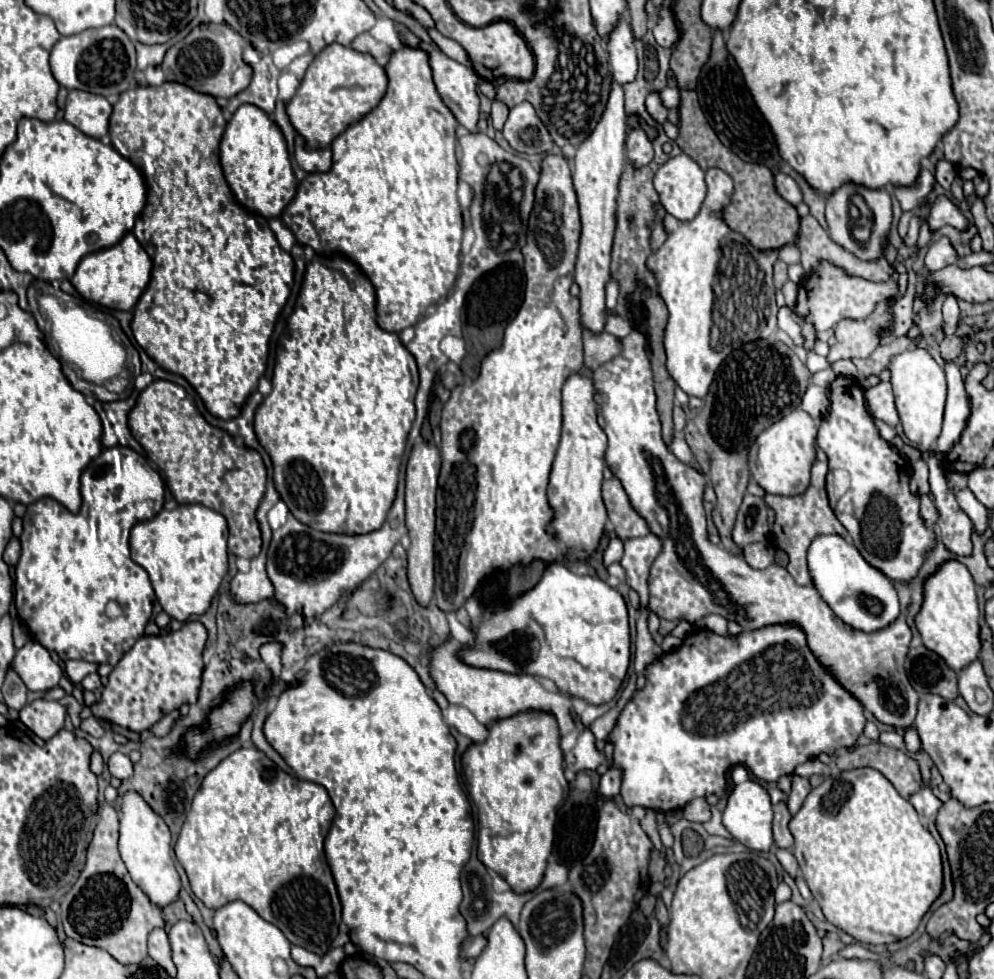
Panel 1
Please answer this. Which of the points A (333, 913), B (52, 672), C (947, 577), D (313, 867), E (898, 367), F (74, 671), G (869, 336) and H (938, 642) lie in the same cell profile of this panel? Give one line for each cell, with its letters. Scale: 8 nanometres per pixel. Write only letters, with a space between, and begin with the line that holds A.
A D
B
C H
E
F
G

